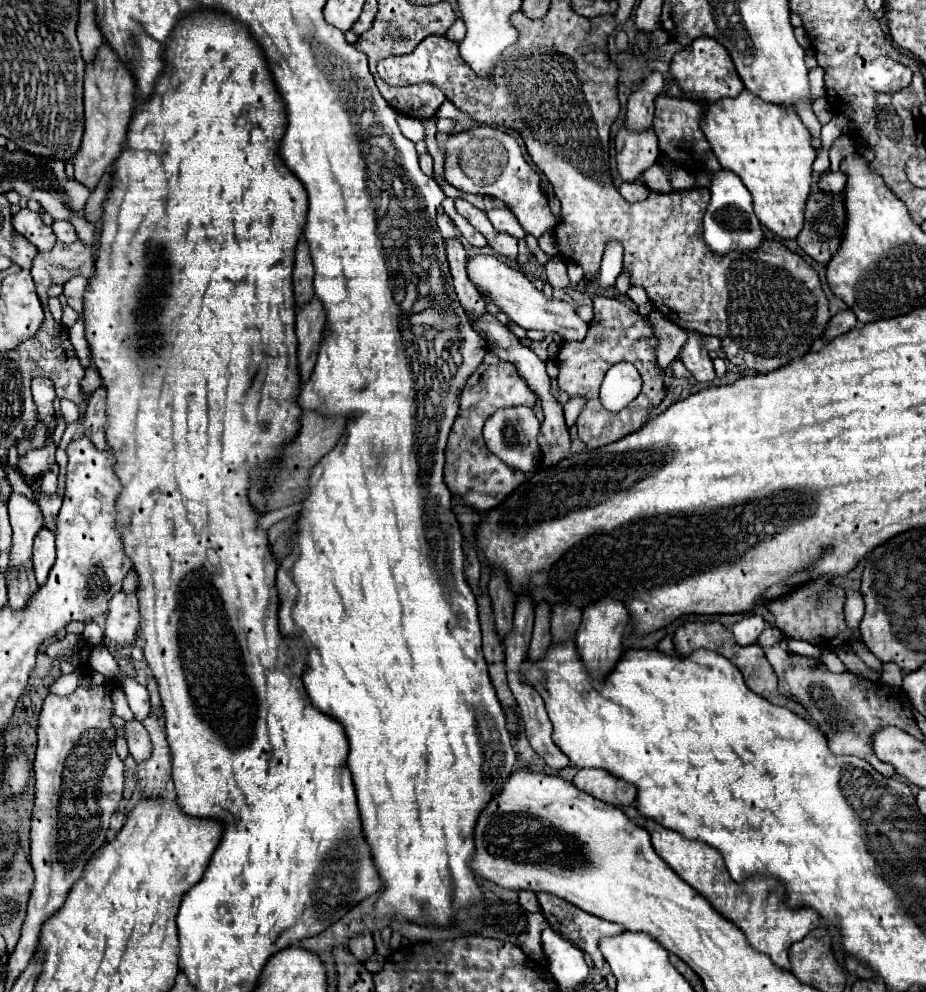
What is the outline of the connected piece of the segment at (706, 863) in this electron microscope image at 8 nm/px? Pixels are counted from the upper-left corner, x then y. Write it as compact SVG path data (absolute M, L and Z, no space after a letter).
M652 820L646 822L646 830L652 836L652 846L654 846L656 854L684 882L688 882L694 890L698 890L698 894L702 894L714 906L714 910L718 910L726 920L730 920L734 926L738 926L746 934L746 940L754 950L770 956L770 960L778 968L792 972L790 960L788 960L788 948L792 946L792 942L802 940L810 930L818 928L818 924L820 924L820 920L818 920L820 916L812 908L796 908L796 910L788 908L786 900L784 900L782 884L768 876L752 878L752 880L744 882L744 886L736 884L730 878L720 852L710 848L704 842L680 838L678 832L666 830L664 826L660 826Z

